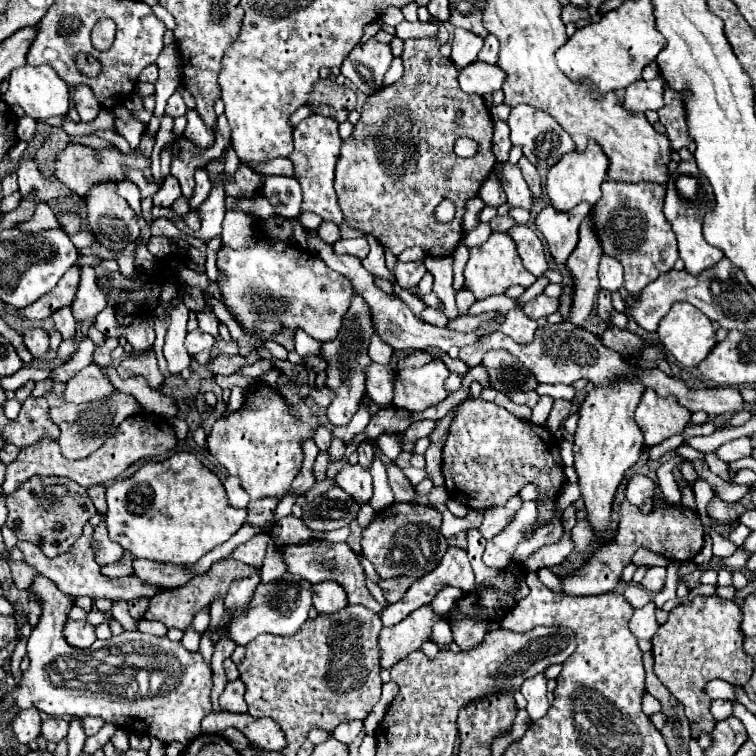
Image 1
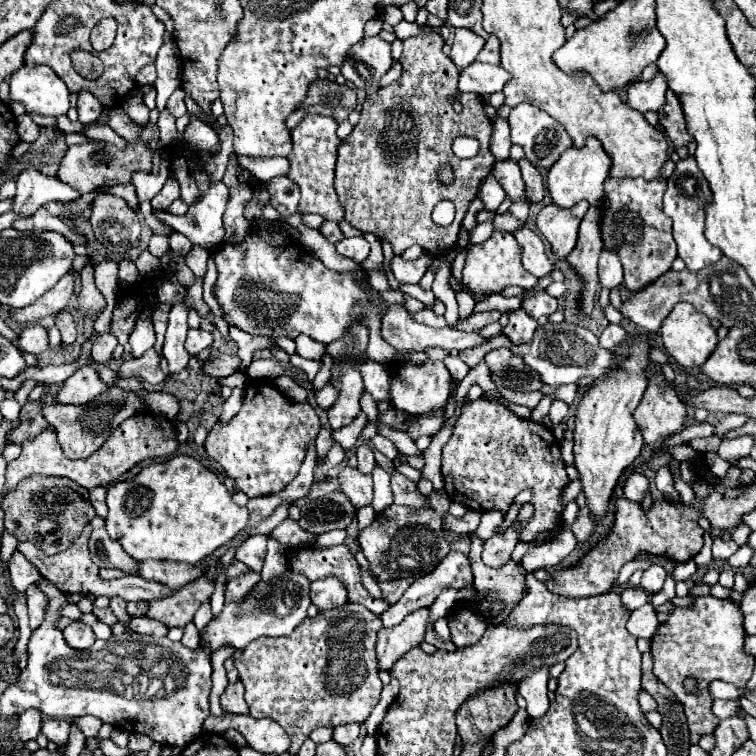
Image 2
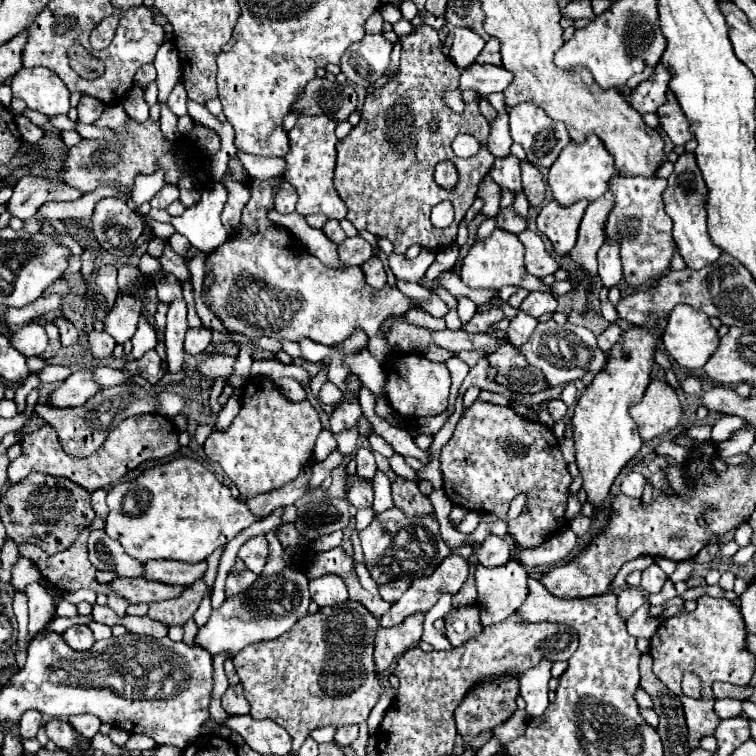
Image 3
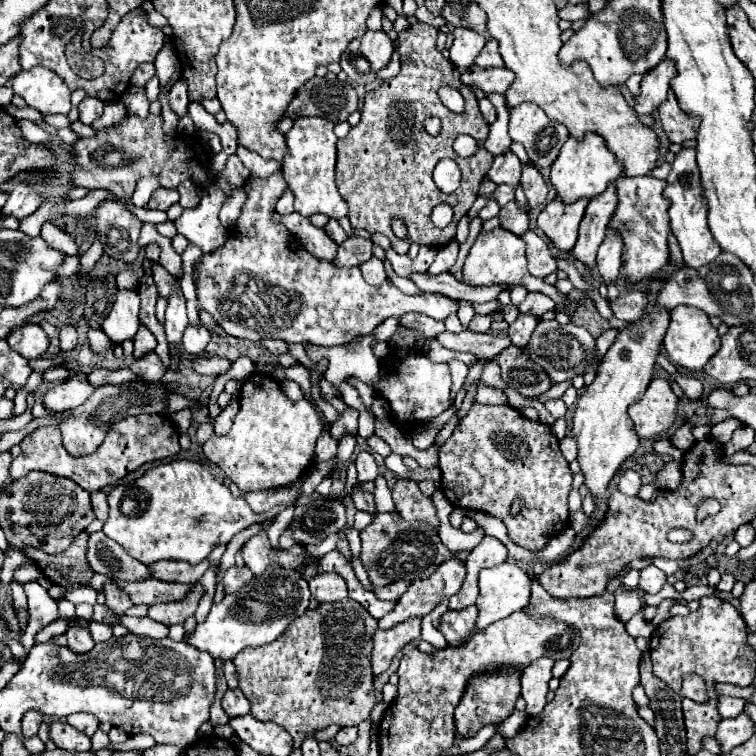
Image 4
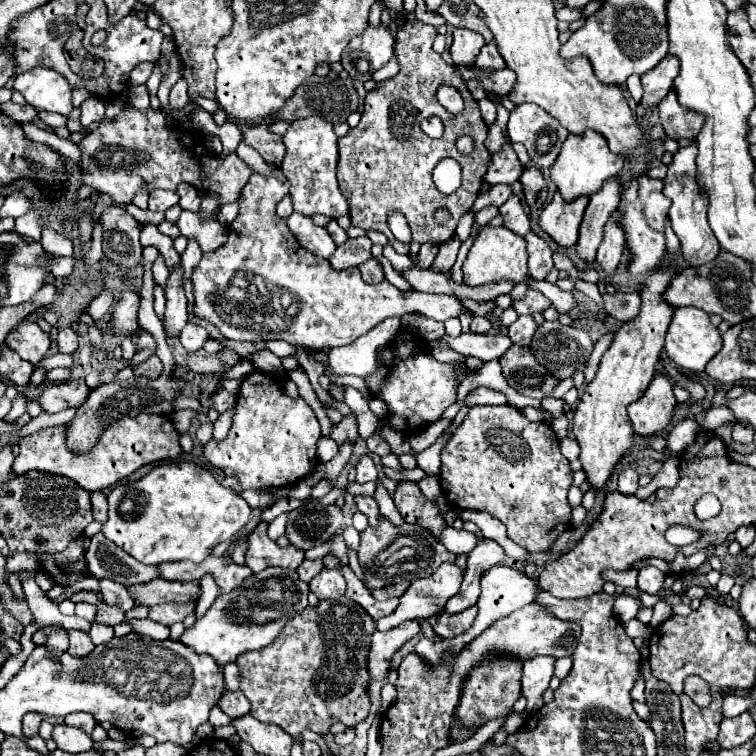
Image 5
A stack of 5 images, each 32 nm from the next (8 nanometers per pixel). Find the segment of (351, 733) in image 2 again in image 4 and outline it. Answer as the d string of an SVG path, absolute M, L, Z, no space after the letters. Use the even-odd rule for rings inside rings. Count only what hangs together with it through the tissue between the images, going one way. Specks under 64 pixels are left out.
M344 726L344 728L340 728L340 732L336 734L334 740L340 746L348 746L348 744L352 744L356 740L356 734L358 734L358 728L356 726Z

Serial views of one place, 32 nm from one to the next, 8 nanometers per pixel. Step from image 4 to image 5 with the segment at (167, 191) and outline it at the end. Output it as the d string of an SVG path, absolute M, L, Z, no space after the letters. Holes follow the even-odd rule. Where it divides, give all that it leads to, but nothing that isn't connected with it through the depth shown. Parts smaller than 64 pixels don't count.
M154 190L150 194L150 202L148 202L148 208L150 210L158 210L158 212L166 212L170 206L178 204L178 192L172 192L172 190Z

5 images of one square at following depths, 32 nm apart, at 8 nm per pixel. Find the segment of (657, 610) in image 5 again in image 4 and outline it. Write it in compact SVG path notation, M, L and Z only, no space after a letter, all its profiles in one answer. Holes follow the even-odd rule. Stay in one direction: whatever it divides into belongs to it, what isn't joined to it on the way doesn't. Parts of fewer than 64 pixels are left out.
M673 599L662 601L657 606L657 612L651 622L656 626L660 625L664 620L666 620L666 617L669 616L670 607L676 603L678 603L678 601Z

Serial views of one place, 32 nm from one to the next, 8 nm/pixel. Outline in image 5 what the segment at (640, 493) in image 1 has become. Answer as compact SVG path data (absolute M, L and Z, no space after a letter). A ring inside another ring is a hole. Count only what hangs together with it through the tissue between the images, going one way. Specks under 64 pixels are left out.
M624 468L620 472L620 482L618 482L618 490L622 494L634 494L638 490L638 472L634 472L632 468Z

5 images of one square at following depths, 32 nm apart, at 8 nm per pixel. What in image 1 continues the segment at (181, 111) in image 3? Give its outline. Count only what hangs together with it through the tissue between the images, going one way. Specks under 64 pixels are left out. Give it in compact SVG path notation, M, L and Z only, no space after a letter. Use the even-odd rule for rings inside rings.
M174 92L170 98L168 98L168 104L166 104L166 114L176 118L176 116L184 116L186 112L186 104L182 100L182 96L178 92Z

